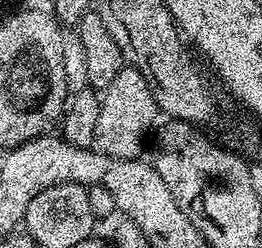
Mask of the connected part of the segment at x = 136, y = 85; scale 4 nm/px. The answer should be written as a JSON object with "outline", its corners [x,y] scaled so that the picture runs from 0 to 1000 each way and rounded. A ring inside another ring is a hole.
{"outline":[[[519,266],[466,270],[454,298],[382,375],[378,460],[363,492],[366,609],[427,641],[511,645],[557,593],[553,544],[584,500],[584,464],[599,452],[599,419],[584,407],[588,359],[557,294],[534,290]]]}

